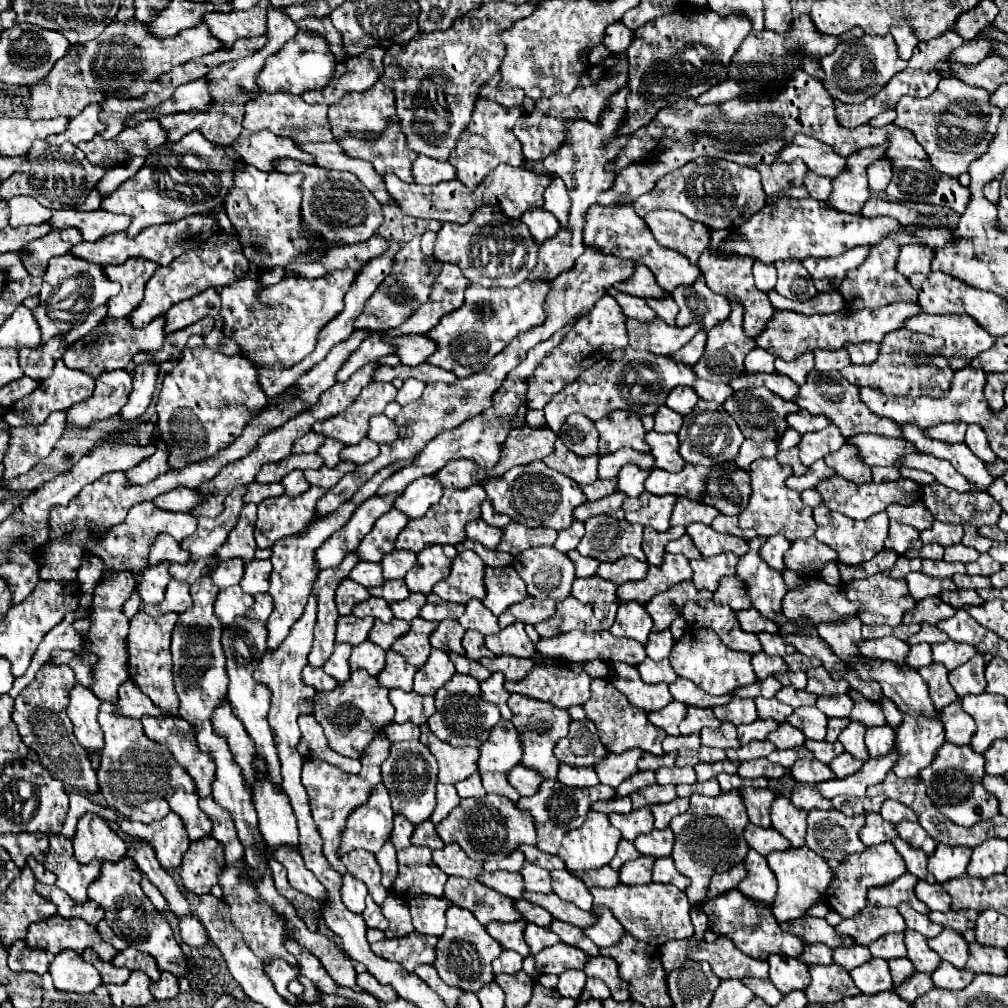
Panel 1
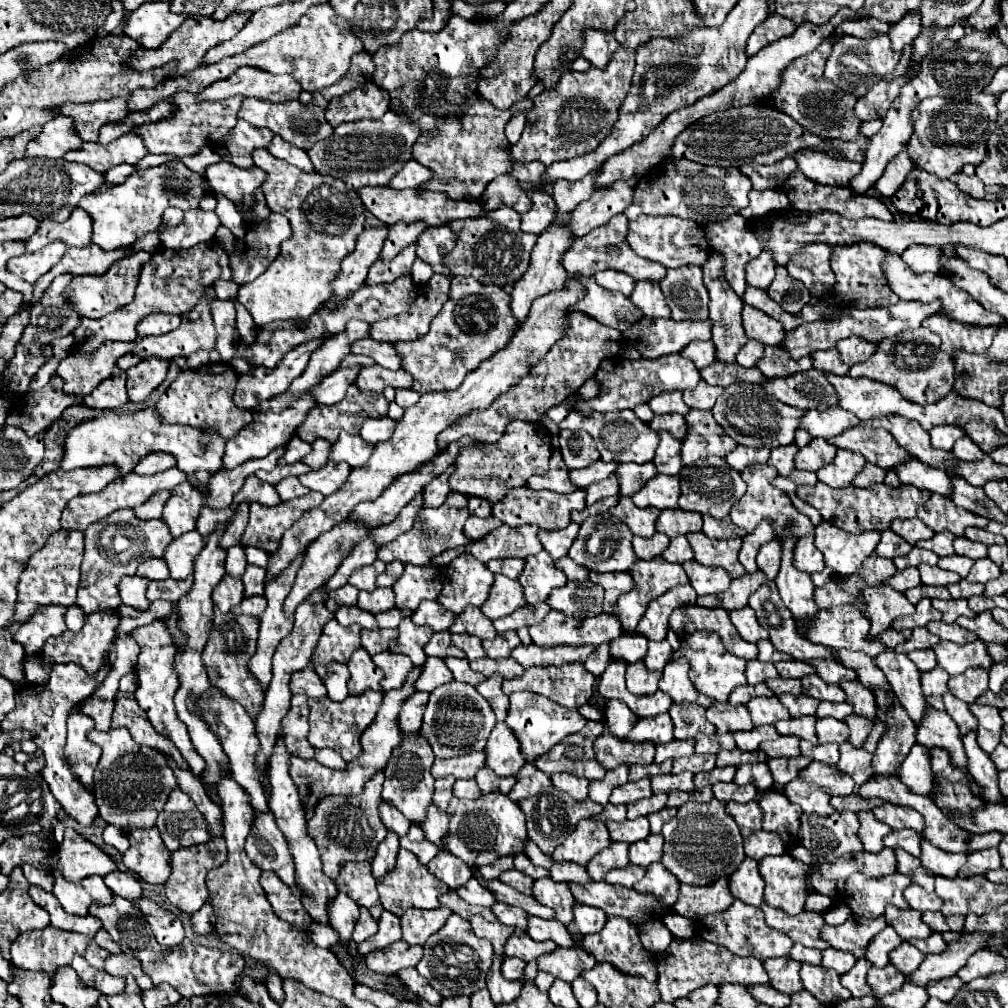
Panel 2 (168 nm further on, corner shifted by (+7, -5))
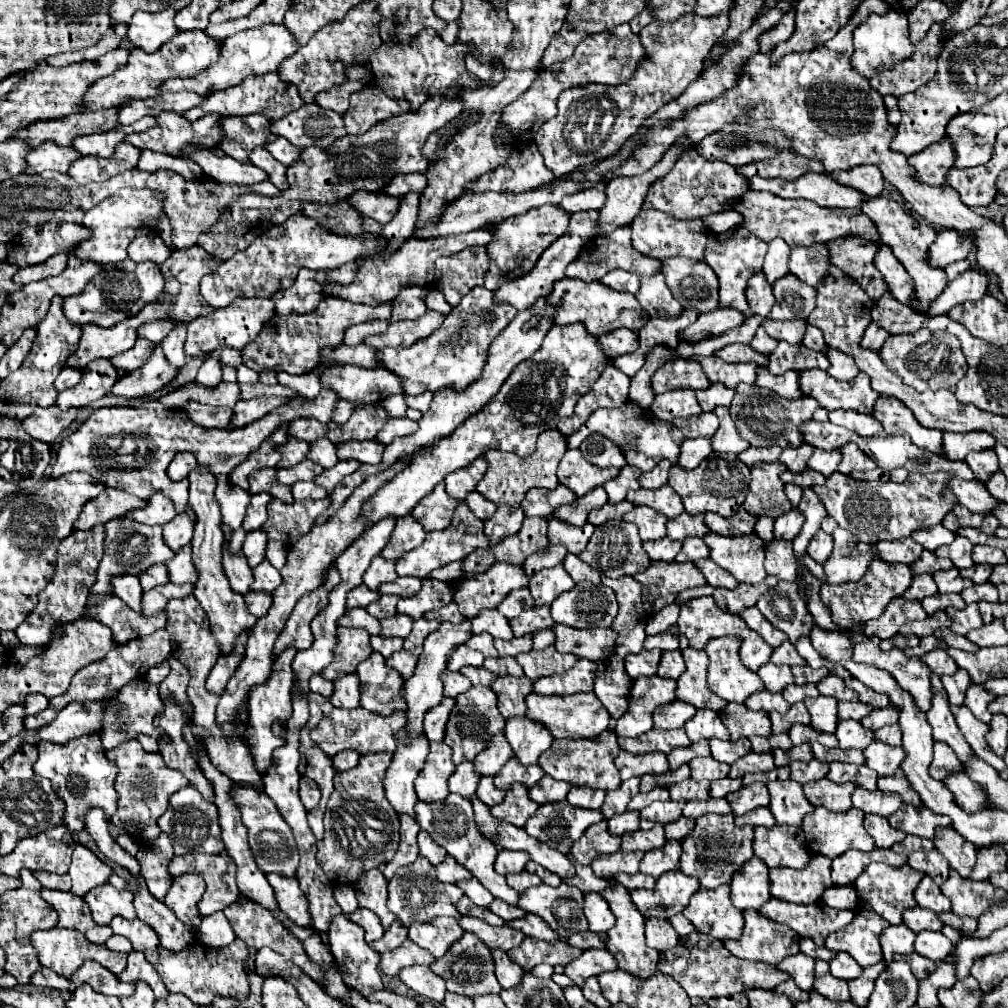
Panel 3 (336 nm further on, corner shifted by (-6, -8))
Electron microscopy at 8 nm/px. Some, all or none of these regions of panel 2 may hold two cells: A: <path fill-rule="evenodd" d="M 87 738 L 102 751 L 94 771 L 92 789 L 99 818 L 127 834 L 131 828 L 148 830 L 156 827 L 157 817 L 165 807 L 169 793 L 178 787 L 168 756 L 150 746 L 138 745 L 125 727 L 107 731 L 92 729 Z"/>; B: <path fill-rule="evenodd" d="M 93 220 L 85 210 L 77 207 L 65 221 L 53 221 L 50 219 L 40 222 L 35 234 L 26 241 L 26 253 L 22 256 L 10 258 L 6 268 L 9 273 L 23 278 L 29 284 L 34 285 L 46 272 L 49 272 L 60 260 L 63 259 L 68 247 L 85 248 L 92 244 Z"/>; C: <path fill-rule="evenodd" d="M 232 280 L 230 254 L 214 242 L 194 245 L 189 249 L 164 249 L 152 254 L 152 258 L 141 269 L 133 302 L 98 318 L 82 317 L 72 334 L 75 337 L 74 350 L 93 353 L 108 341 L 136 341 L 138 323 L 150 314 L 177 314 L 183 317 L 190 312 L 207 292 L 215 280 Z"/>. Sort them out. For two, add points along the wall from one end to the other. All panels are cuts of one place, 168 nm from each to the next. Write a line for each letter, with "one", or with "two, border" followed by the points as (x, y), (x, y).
A: one
B: two, border (67, 247), (61, 240), (54, 240), (35, 252), (26, 253)
C: one

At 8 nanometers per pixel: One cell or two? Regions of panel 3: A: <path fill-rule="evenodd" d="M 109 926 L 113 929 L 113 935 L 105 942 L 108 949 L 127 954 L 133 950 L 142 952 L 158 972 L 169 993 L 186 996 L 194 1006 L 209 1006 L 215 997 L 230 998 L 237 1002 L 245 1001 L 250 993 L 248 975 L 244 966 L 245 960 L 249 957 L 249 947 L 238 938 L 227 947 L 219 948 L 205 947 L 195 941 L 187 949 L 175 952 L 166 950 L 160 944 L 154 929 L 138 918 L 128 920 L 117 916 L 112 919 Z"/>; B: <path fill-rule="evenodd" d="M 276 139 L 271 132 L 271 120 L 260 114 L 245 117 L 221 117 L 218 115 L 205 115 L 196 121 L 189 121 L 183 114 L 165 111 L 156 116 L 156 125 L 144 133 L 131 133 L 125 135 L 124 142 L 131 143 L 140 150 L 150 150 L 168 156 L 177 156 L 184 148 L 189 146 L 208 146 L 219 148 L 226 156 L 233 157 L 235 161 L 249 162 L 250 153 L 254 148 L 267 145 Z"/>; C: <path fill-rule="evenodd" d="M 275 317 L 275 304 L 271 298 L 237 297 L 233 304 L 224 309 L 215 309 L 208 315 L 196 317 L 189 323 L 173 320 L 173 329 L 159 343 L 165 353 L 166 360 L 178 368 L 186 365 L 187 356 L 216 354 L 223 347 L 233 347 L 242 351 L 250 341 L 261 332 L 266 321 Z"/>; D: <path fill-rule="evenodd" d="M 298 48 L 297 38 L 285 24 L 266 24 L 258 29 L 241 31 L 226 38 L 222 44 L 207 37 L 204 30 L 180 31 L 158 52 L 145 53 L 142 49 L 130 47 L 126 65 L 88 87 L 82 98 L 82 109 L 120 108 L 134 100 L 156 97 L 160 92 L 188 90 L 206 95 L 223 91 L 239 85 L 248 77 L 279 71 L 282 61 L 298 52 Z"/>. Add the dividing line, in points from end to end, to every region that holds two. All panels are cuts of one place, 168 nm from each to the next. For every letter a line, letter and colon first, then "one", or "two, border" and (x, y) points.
A: two, border (113, 934), (116, 933), (124, 936), (133, 949)
B: two, border (221, 118), (219, 125), (223, 134), (217, 143), (217, 147)
C: two, border (187, 324), (186, 337), (183, 344), (183, 351), (187, 355)
D: two, border (221, 44), (217, 59), (211, 65), (193, 76), (171, 76), (160, 86), (161, 91)

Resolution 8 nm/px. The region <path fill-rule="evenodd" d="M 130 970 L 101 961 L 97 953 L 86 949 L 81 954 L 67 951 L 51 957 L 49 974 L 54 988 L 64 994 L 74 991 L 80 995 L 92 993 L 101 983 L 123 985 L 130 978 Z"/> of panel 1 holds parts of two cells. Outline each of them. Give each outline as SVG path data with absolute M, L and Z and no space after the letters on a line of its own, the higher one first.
M91 949L84 950L84 952L81 953L81 957L83 957L84 961L92 964L97 970L97 973L100 973L102 981L106 983L106 985L123 985L124 982L130 978L131 971L129 969L116 967L112 965L112 962L101 961L97 953L93 953Z
M67 951L51 957L49 974L54 981L54 988L64 994L74 991L80 995L92 993L103 983L100 973L84 961L81 954Z

